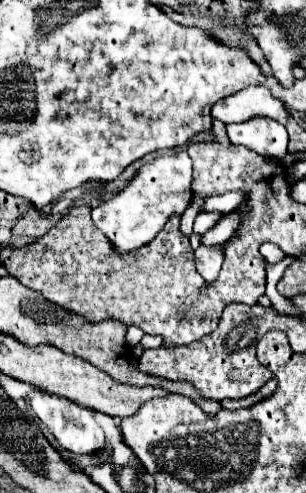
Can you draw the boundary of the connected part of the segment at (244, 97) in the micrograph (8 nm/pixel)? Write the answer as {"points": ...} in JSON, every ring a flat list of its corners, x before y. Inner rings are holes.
{"points":[[250,86,214,104,212,116,216,120,222,120,224,124,250,120,252,116,270,116,280,124,286,124,288,114,286,108,280,104,280,100,268,88]]}

